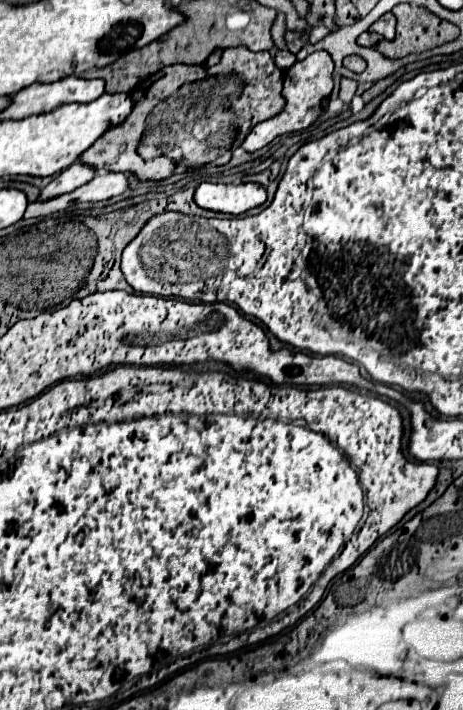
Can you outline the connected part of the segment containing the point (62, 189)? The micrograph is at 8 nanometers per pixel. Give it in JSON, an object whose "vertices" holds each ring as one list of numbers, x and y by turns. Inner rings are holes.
{"vertices":[[72,163,54,181,50,181,46,187,40,189,40,195,36,201,46,201,46,199,54,199,58,195,70,193,70,191,82,187,84,183,88,183,94,175,96,175,96,171,92,167,86,167,82,163]]}

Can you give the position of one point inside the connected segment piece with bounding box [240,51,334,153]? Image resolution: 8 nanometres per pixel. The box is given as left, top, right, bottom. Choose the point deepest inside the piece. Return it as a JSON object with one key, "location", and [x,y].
{"location":[307,83]}

